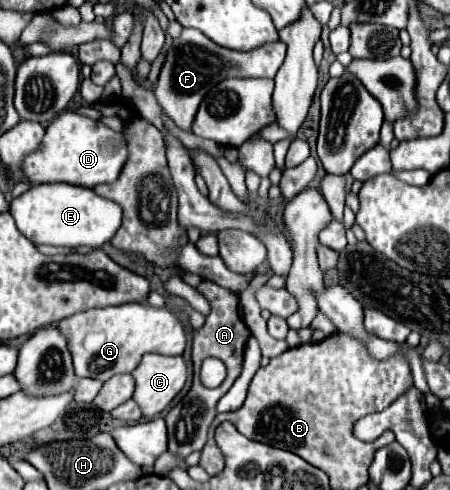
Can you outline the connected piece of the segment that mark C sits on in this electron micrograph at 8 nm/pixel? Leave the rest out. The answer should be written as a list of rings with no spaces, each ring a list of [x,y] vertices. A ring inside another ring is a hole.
[[[150,352],[132,372],[136,380],[134,400],[142,408],[144,420],[160,414],[184,388],[188,368],[182,356],[164,356]]]

